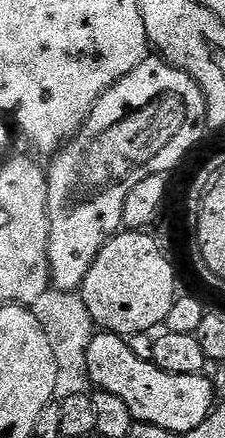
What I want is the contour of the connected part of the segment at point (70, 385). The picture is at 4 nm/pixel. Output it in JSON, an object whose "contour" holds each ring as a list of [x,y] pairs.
{"contour":[[[48,289],[29,309],[37,317],[38,324],[45,331],[45,337],[52,346],[53,357],[57,363],[57,380],[54,385],[55,399],[77,397],[90,390],[88,377],[88,345],[94,330],[94,323],[82,294],[74,291]]]}

